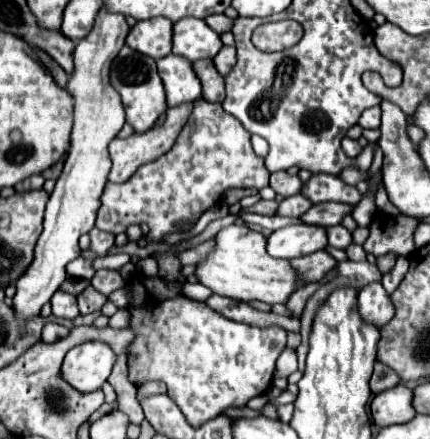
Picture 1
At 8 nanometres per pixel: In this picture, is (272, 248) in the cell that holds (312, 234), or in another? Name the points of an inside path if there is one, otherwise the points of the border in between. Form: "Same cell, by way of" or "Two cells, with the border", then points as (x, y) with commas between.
Same cell, by way of (274, 249)

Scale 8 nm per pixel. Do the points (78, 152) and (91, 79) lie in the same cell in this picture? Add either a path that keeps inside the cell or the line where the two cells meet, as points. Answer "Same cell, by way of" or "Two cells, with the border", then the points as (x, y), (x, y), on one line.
Same cell, by way of (95, 119)

